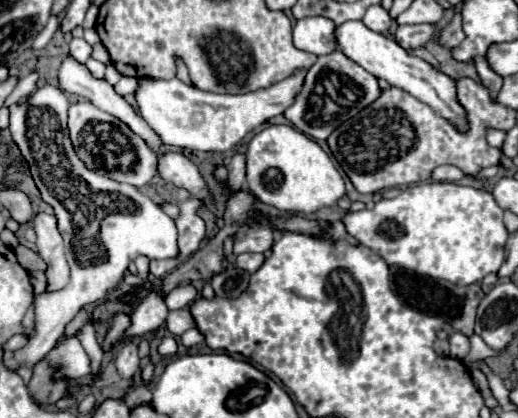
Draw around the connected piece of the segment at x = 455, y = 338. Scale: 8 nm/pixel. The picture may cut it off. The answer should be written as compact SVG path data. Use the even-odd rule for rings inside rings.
M453 332L449 336L449 344L451 344L451 358L457 358L457 360L463 360L467 354L469 354L469 338L461 332Z

